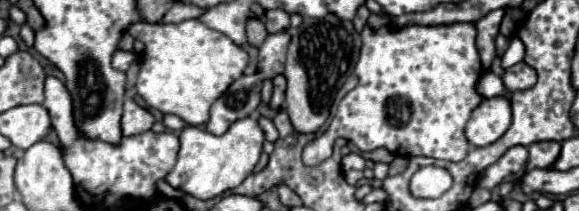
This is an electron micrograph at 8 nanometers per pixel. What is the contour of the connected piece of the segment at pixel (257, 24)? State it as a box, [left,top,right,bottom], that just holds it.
[247,17,269,47]

